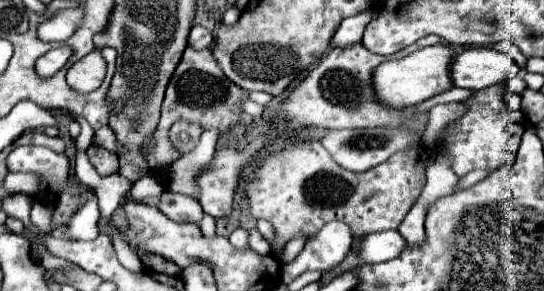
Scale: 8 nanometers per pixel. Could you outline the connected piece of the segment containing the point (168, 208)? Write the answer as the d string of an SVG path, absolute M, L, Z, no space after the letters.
M164 191L158 199L158 205L156 205L166 217L182 223L182 221L188 221L188 223L200 223L202 219L202 205L192 199L192 197L186 197L186 195L180 195L180 193L170 193L170 191Z

